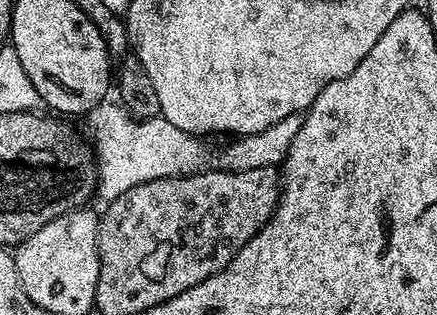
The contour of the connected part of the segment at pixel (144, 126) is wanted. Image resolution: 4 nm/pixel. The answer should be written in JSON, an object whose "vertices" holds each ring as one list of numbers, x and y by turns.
{"vertices":[[105,99,87,112,86,121,92,128,96,162,96,191,103,202,122,196,136,185,166,179,169,176,201,175,204,172,247,171,278,167,286,158,292,137,300,133,301,114,284,117,276,125,268,125,260,133,235,138,231,147,222,147,213,140,176,129,170,121,156,118,137,120,125,106,114,99]]}

